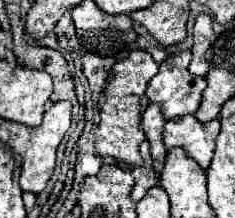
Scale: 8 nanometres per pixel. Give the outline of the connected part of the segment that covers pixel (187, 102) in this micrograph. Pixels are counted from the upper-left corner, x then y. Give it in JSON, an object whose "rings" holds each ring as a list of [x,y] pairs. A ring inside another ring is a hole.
{"rings":[[[190,50],[170,54],[160,64],[160,72],[146,86],[146,96],[150,102],[158,102],[162,106],[166,120],[194,114],[202,100],[206,78],[192,76],[188,72],[188,64]]]}

